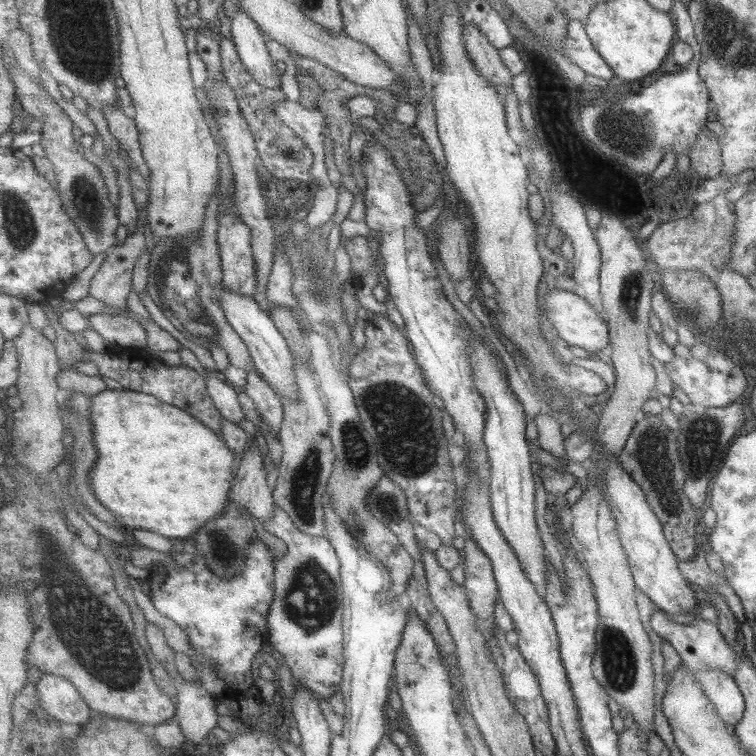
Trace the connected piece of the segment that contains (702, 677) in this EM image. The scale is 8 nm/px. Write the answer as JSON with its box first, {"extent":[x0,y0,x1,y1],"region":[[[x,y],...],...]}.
{"extent":[693,668,744,727],"region":[[[710,668],[693,670],[693,674],[721,721],[730,727],[737,725],[743,715],[744,698],[733,678]]]}

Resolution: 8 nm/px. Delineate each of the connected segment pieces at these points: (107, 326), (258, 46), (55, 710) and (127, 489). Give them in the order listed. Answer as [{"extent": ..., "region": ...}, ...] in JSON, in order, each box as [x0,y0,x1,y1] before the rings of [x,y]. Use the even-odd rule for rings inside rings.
[{"extent":[89,314,148,350],"region":[[[111,314],[89,315],[90,328],[109,342],[109,345],[117,345],[124,348],[137,348],[145,350],[148,347],[148,332],[146,326],[139,321],[123,316],[111,316]]]},{"extent":[232,7,282,88],"region":[[[238,7],[233,13],[232,38],[248,71],[261,86],[281,88],[282,74],[267,50],[268,38],[261,32],[260,26],[250,17],[250,14]]]},{"extent":[37,672,95,726],"region":[[[47,672],[37,685],[41,708],[59,722],[83,726],[95,716],[95,711],[70,680]]]},{"extent":[90,388,238,540],"region":[[[107,388],[107,391],[92,396],[92,407],[90,411],[92,423],[94,424],[94,443],[96,444],[97,450],[99,450],[99,462],[97,462],[97,466],[94,466],[90,474],[92,491],[97,497],[97,500],[103,506],[106,506],[117,519],[119,519],[122,525],[125,527],[132,527],[134,530],[151,530],[167,538],[181,540],[187,539],[187,536],[199,532],[199,528],[201,528],[203,524],[209,524],[207,520],[217,520],[219,515],[224,515],[226,513],[226,508],[231,502],[231,490],[238,466],[236,453],[233,452],[233,449],[228,447],[228,444],[221,435],[213,432],[212,428],[203,424],[203,422],[196,416],[193,416],[191,412],[173,406],[173,404],[167,404],[155,395],[130,391],[129,389],[111,390],[111,388]]]}]

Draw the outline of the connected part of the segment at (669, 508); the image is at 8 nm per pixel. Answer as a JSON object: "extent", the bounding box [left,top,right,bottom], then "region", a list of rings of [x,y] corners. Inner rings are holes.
{"extent":[618,414,697,560],"region":[[[644,414],[642,420],[637,421],[625,441],[622,451],[618,454],[618,465],[640,486],[646,498],[650,509],[655,513],[665,540],[669,543],[673,554],[677,560],[693,559],[697,554],[697,538],[693,537],[697,526],[694,508],[691,506],[689,499],[686,498],[683,485],[685,473],[682,471],[681,461],[678,455],[678,444],[676,443],[677,431],[668,429],[659,414]]]}

